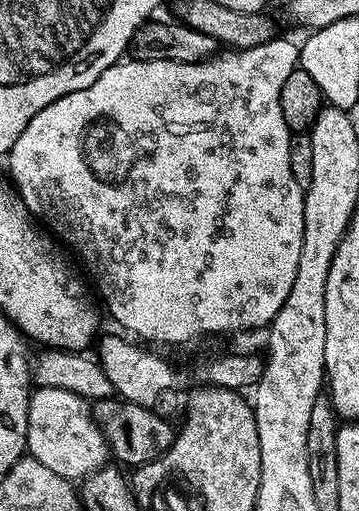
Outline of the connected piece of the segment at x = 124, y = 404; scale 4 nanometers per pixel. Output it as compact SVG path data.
M108 397L97 399L91 403L91 415L95 423L101 429L101 433L107 442L108 452L120 459L120 464L128 463L131 469L143 469L146 463L158 460L167 454L167 450L173 445L177 434L176 428L171 428L167 419L162 419L151 407L142 407L136 403L130 403L127 399Z

